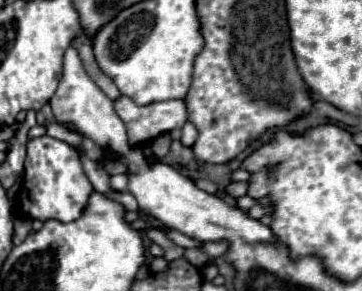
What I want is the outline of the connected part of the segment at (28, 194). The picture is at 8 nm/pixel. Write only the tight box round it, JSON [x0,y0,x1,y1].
[20,137,94,223]

